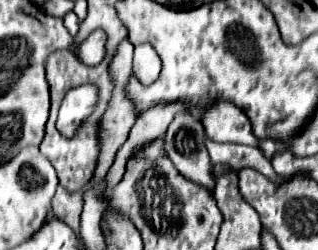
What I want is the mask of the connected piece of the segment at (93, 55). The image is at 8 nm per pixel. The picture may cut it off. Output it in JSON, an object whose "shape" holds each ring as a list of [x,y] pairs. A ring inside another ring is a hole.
{"shape":[[[95,30],[82,43],[82,62],[87,66],[95,66],[103,60],[107,36],[103,30]]]}

